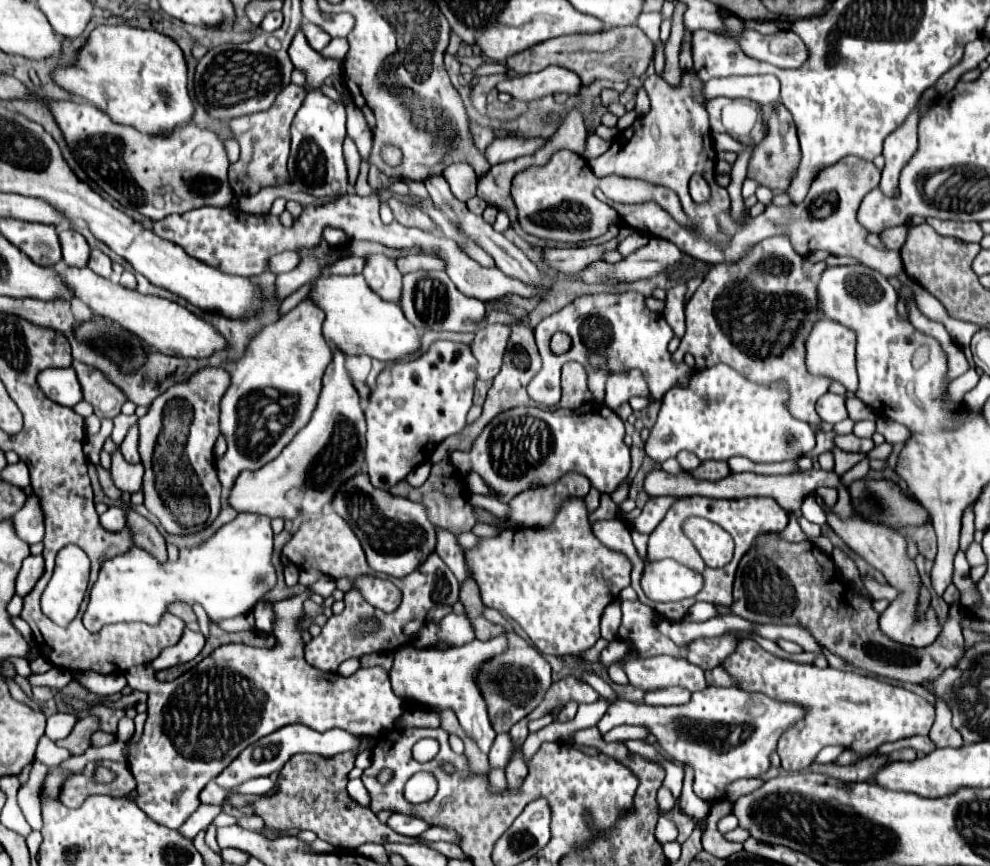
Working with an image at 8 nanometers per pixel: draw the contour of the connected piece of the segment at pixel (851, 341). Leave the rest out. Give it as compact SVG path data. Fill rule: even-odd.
M820 318L814 326L812 332L806 340L806 368L814 376L826 376L830 380L836 380L846 386L846 390L854 392L858 386L856 378L856 364L854 364L854 346L856 346L856 336L852 330L834 324L828 318Z

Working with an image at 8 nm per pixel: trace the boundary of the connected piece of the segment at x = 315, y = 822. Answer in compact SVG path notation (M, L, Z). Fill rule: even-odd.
M370 736L360 738L360 748L352 752L344 752L334 756L332 760L316 756L316 754L296 754L288 760L288 764L280 770L278 776L278 794L274 796L246 796L246 802L256 804L256 814L264 818L266 830L284 832L284 830L310 830L318 834L318 838L326 840L334 848L354 850L360 844L376 842L402 842L414 844L414 838L404 838L382 824L376 814L368 808L352 800L346 792L348 772L354 768L354 758L362 750L370 750Z

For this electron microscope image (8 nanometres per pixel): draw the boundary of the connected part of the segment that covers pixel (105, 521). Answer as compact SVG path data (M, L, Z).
M110 506L102 516L100 516L100 522L106 530L110 532L118 532L126 526L126 510L120 508L120 506Z

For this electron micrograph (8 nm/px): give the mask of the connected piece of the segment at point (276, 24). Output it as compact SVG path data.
M268 12L264 18L262 18L262 22L260 22L260 28L264 30L264 32L274 32L274 30L278 30L282 26L282 12Z

